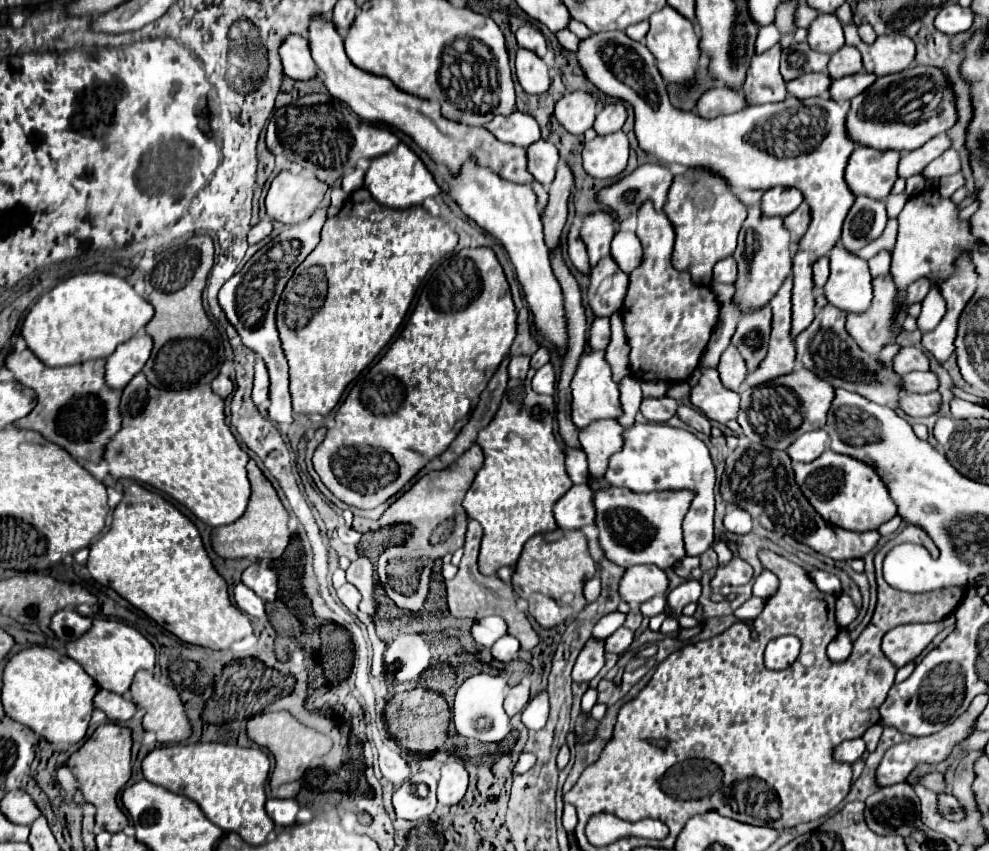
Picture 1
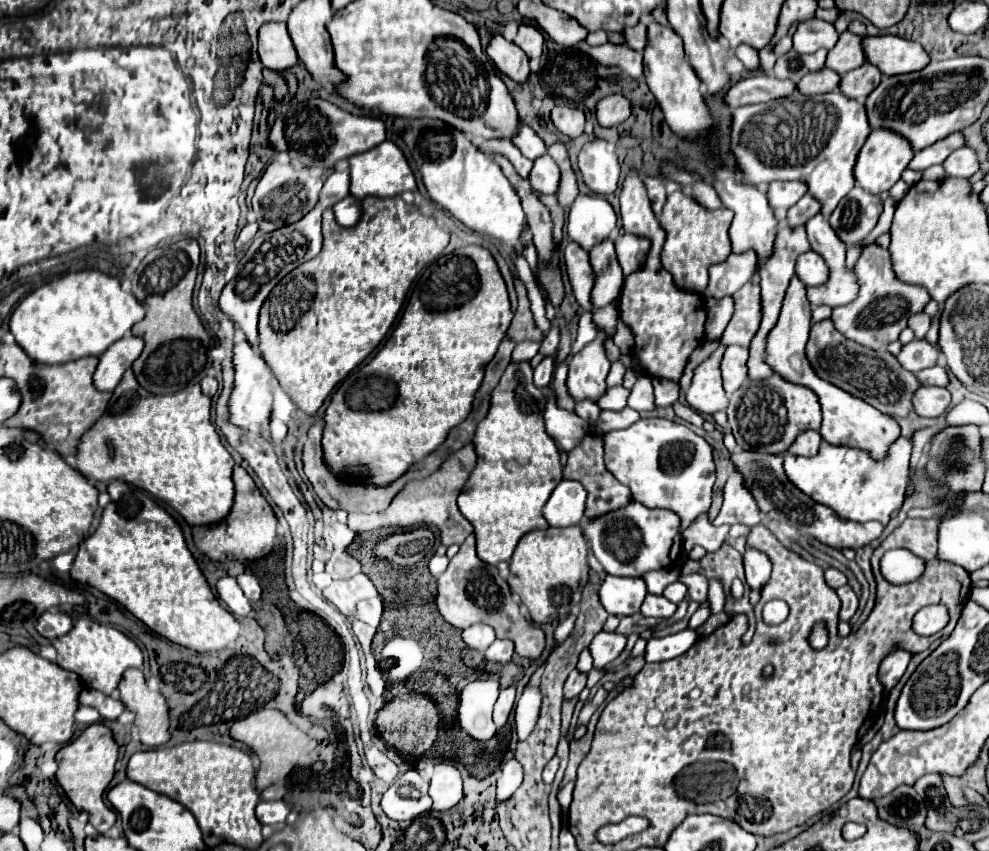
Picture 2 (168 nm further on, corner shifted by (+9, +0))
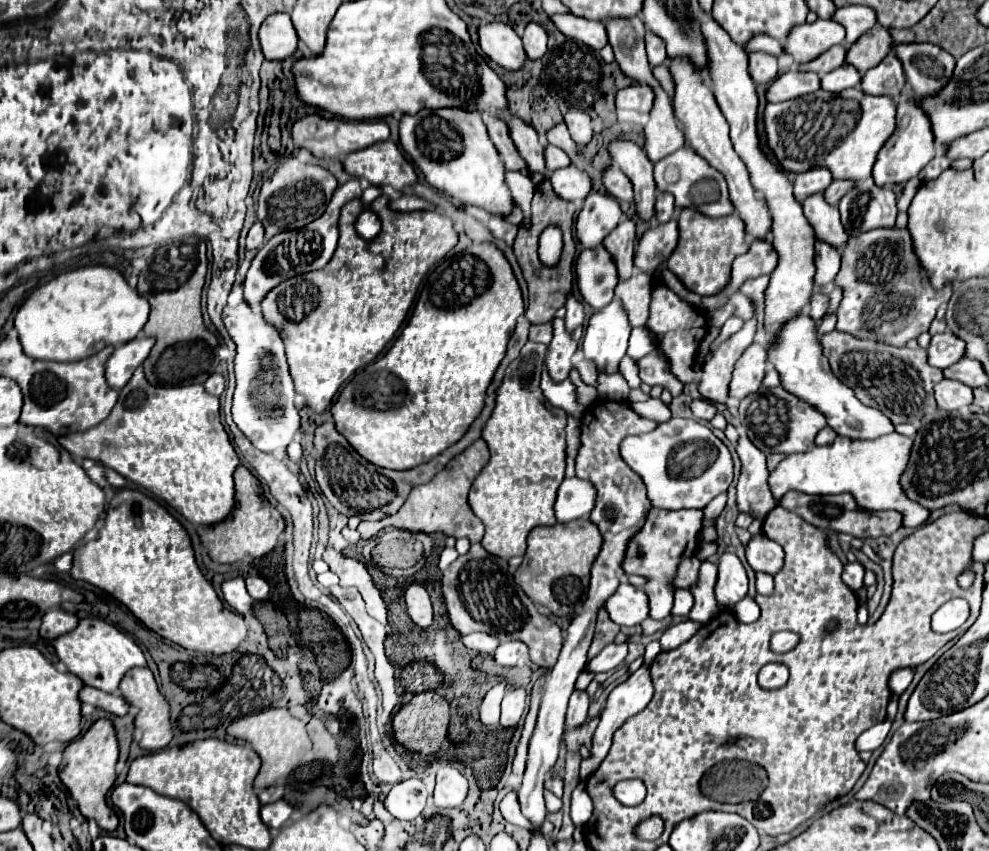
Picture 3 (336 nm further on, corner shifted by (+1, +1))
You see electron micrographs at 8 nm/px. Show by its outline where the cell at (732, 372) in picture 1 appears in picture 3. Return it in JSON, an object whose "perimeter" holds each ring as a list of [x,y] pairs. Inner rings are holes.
{"perimeter":[[[752,343],[736,361],[730,383],[730,397],[744,399],[746,395],[756,393],[764,379],[764,367],[766,367],[766,347]]]}

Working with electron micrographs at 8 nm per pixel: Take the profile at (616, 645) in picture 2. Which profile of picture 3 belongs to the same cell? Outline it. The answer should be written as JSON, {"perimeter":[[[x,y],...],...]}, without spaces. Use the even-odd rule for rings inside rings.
{"perimeter":[[[610,643],[588,663],[588,671],[594,671],[594,673],[610,671],[618,667],[626,655],[628,655],[628,643],[620,643],[620,645]]]}

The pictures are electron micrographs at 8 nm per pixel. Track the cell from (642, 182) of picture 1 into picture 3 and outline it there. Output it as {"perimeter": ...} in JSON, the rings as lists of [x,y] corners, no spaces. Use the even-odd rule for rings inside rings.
{"perimeter":[[[658,193],[658,201],[656,201],[656,219],[658,223],[666,223],[674,217],[676,213],[676,205],[674,205],[674,199],[670,193]]]}

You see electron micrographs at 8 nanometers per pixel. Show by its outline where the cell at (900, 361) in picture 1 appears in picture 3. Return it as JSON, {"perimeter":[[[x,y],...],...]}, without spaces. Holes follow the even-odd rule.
{"perimeter":[[[944,331],[940,335],[934,335],[928,349],[928,363],[942,369],[950,367],[952,363],[960,361],[964,355],[964,341],[954,337],[950,331]]]}

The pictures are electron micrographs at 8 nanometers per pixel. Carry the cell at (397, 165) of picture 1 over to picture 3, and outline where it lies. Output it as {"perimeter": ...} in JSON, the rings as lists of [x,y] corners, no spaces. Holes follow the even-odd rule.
{"perimeter":[[[388,139],[384,143],[374,143],[372,147],[366,147],[364,151],[354,151],[352,155],[346,157],[344,161],[344,169],[358,179],[366,179],[370,185],[376,187],[394,187],[394,189],[404,189],[416,183],[416,171],[412,167],[412,163],[402,155],[402,151],[398,149],[398,145]]]}

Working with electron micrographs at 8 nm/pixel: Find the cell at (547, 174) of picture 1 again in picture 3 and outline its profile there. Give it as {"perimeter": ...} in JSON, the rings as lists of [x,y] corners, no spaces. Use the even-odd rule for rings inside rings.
{"perimeter":[[[574,165],[552,171],[552,175],[548,175],[548,179],[550,179],[556,195],[560,195],[566,201],[584,199],[590,193],[590,187],[592,187],[590,177]]]}

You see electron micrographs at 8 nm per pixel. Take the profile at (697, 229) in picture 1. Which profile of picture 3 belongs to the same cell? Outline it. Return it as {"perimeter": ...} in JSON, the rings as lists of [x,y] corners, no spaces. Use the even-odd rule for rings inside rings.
{"perimeter":[[[682,209],[678,217],[678,245],[668,257],[666,265],[668,269],[694,293],[698,295],[714,295],[718,293],[726,283],[730,275],[732,261],[748,251],[746,235],[744,235],[744,223],[742,219],[732,213],[728,217],[706,217],[696,209]]]}

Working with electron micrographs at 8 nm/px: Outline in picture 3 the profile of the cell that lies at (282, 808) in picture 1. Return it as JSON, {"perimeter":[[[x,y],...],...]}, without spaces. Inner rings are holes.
{"perimeter":[[[276,801],[276,803],[262,805],[260,817],[262,817],[262,821],[264,821],[268,827],[280,829],[284,823],[290,821],[292,811],[294,811],[294,807],[292,807],[290,803],[286,803],[286,801]]]}

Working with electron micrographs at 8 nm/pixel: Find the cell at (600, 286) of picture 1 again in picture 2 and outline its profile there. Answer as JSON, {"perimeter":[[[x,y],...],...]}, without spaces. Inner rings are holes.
{"perimeter":[[[602,240],[596,248],[590,250],[590,264],[596,272],[596,286],[592,290],[592,304],[594,306],[608,306],[612,304],[622,288],[624,274],[616,260],[614,240]]]}

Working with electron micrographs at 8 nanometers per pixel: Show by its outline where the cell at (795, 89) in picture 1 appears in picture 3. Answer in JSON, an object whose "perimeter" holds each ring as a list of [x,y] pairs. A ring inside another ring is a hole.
{"perimeter":[[[844,63],[842,67],[830,71],[828,75],[824,75],[820,79],[820,87],[824,91],[830,91],[830,93],[836,93],[836,91],[844,91],[848,87],[858,87],[860,85],[860,71],[856,71],[852,65]]]}

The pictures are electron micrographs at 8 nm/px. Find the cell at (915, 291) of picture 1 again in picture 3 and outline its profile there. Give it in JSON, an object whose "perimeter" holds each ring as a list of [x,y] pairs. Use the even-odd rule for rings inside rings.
{"perimeter":[[[896,227],[872,229],[850,239],[842,253],[842,269],[834,283],[844,291],[836,311],[836,329],[858,339],[872,339],[894,347],[904,347],[906,341],[928,331],[938,307],[952,295],[952,287],[944,287],[942,291],[932,289],[924,269],[916,263],[916,255],[912,255],[908,231]]]}

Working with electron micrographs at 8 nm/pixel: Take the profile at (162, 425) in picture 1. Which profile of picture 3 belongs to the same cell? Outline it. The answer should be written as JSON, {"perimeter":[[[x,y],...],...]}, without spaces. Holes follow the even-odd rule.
{"perimeter":[[[138,367],[120,391],[118,403],[100,425],[84,431],[60,437],[58,443],[76,457],[78,463],[84,459],[100,461],[104,467],[114,469],[124,479],[134,481],[136,485],[152,491],[156,497],[164,499],[180,515],[184,515],[194,525],[212,525],[224,521],[234,509],[234,469],[240,459],[220,423],[218,397],[208,395],[202,384],[194,383],[184,387],[154,387],[144,379],[142,367]]]}

